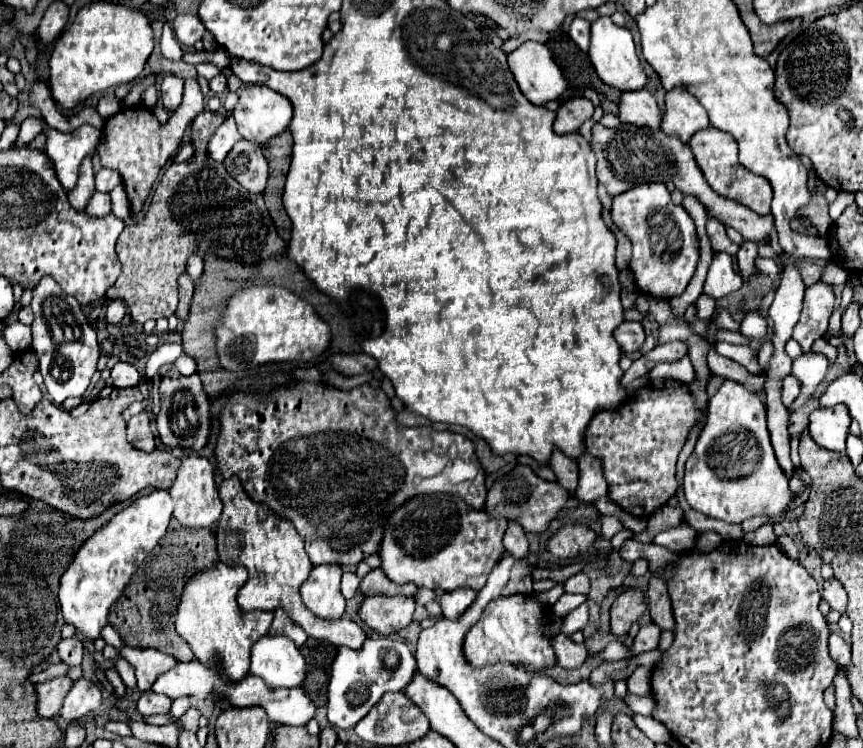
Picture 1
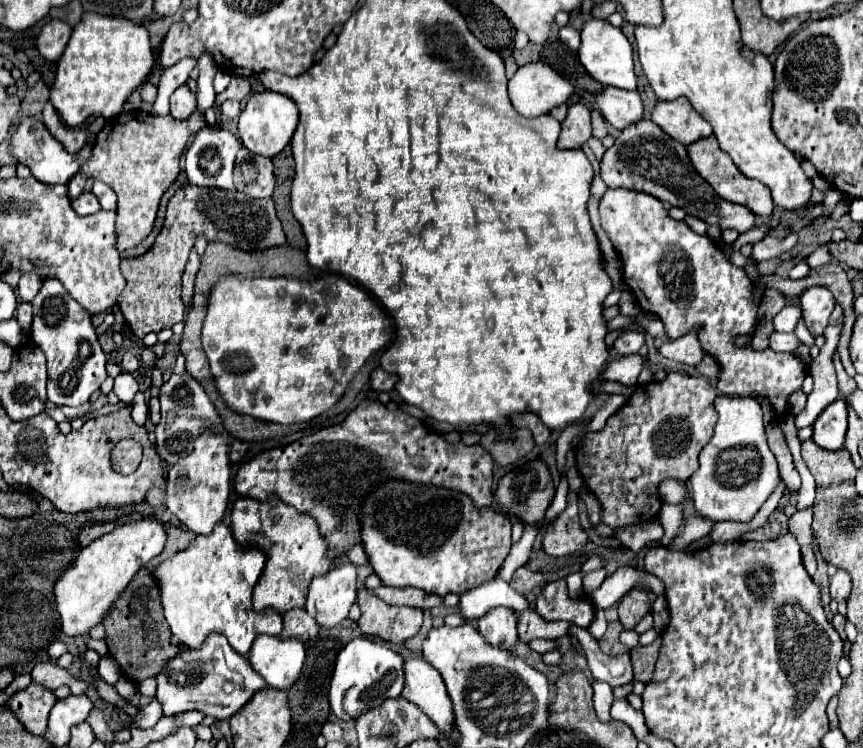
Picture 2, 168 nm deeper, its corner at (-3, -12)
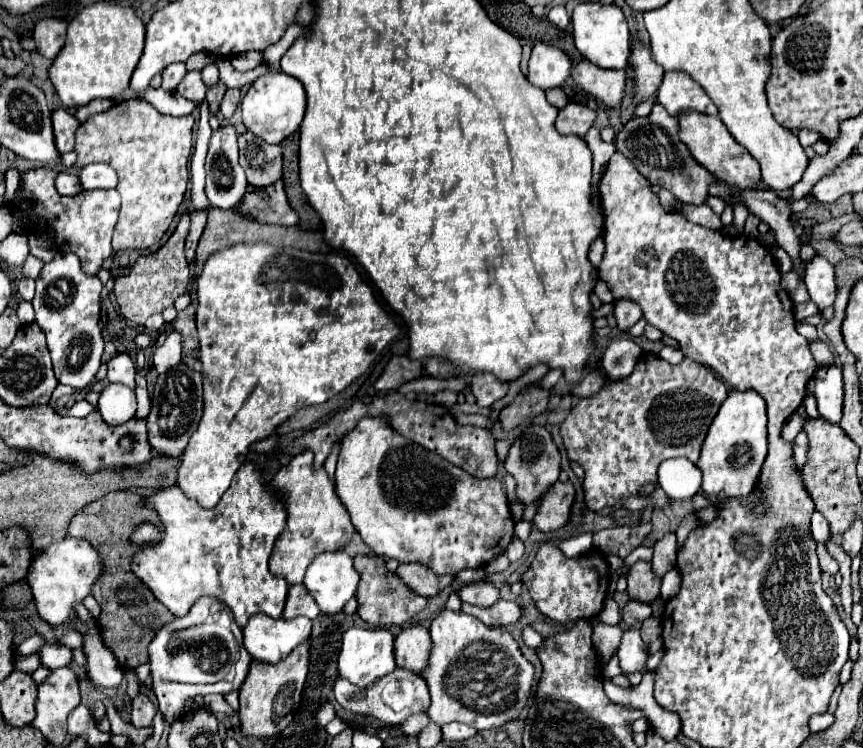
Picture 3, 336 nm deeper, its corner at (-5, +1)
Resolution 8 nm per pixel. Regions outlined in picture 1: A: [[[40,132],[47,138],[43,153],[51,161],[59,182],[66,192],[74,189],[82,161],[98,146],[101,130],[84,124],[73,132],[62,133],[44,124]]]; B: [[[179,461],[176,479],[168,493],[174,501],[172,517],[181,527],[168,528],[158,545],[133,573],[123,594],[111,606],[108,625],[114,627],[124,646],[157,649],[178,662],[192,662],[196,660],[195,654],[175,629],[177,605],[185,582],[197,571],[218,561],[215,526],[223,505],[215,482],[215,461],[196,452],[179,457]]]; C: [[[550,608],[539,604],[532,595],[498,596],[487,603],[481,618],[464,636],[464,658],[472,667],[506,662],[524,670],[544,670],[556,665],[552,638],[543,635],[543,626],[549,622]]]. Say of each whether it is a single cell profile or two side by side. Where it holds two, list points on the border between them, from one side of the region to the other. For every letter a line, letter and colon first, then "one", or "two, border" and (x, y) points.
A: one
B: two, border (181, 526), (203, 526), (214, 529)
C: one

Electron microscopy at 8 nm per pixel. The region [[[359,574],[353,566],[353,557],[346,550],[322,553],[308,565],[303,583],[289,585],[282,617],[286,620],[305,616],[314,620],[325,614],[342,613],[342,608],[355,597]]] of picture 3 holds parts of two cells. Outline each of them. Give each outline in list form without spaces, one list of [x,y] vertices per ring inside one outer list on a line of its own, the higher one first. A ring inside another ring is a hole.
[[[346,550],[320,554],[308,565],[303,581],[324,617],[342,613],[345,604],[355,597],[358,582],[353,557]]]
[[[304,583],[289,585],[288,596],[286,599],[282,617],[286,620],[305,616],[309,620],[314,620],[322,613],[320,607]]]

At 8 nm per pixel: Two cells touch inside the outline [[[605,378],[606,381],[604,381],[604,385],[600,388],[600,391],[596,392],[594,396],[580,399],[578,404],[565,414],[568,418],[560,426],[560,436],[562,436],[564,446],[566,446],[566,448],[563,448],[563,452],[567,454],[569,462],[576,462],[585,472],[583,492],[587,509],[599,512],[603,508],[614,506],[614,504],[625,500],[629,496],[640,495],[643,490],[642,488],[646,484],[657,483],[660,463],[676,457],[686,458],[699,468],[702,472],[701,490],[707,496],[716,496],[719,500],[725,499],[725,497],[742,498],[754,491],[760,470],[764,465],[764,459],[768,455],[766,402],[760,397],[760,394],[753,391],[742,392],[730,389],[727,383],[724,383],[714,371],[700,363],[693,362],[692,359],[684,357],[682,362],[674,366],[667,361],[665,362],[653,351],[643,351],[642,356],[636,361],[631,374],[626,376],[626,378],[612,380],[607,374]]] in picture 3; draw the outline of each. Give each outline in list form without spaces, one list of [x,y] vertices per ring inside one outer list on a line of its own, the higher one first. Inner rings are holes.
[[[643,351],[642,356],[636,361],[634,368],[626,378],[621,378],[621,380],[612,380],[609,376],[605,375],[606,381],[604,385],[600,388],[600,391],[596,392],[594,396],[589,396],[579,400],[578,404],[571,408],[571,411],[565,414],[568,418],[562,422],[560,426],[560,436],[564,440],[563,452],[565,452],[569,458],[569,462],[576,462],[579,464],[585,472],[585,477],[583,479],[583,492],[585,496],[585,506],[593,512],[599,512],[603,508],[609,506],[614,506],[614,504],[619,501],[625,500],[629,496],[638,496],[641,494],[642,488],[648,483],[657,483],[658,481],[658,469],[660,463],[667,461],[668,459],[673,459],[676,457],[683,457],[696,464],[698,459],[700,459],[700,451],[702,449],[704,439],[706,439],[706,434],[710,429],[716,414],[718,414],[724,400],[728,397],[730,387],[727,383],[724,383],[722,379],[717,376],[710,368],[703,366],[700,363],[693,362],[692,359],[683,358],[682,362],[676,366],[665,362],[658,354],[653,351],[645,352]]]
[[[730,389],[716,414],[695,466],[702,472],[701,490],[707,496],[742,498],[756,488],[756,481],[768,455],[766,402],[753,391]]]

